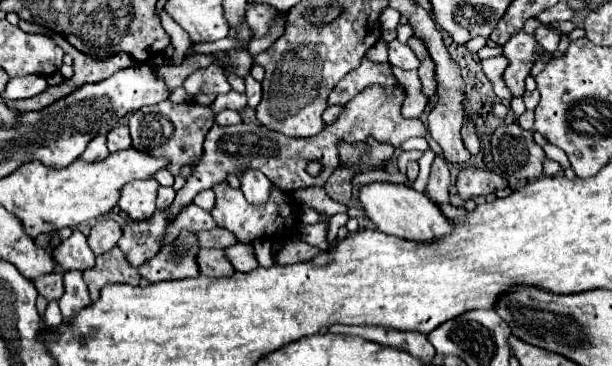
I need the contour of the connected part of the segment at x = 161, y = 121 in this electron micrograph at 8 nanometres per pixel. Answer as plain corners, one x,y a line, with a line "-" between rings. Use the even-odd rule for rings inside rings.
169,101
147,105
131,115
131,147
147,153
151,157
167,159
167,171
171,175
179,175
183,167
195,163
203,153
203,141
211,125
215,123
215,117
209,107
199,103
183,103
173,105

